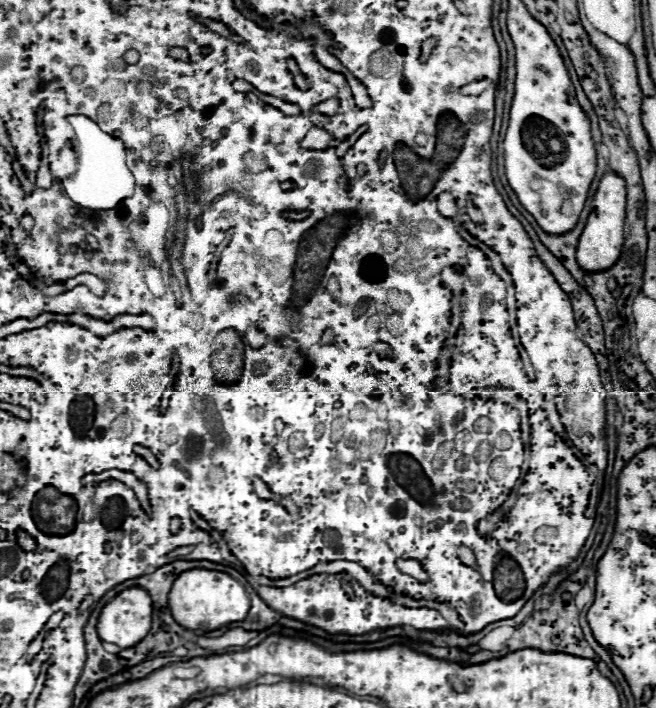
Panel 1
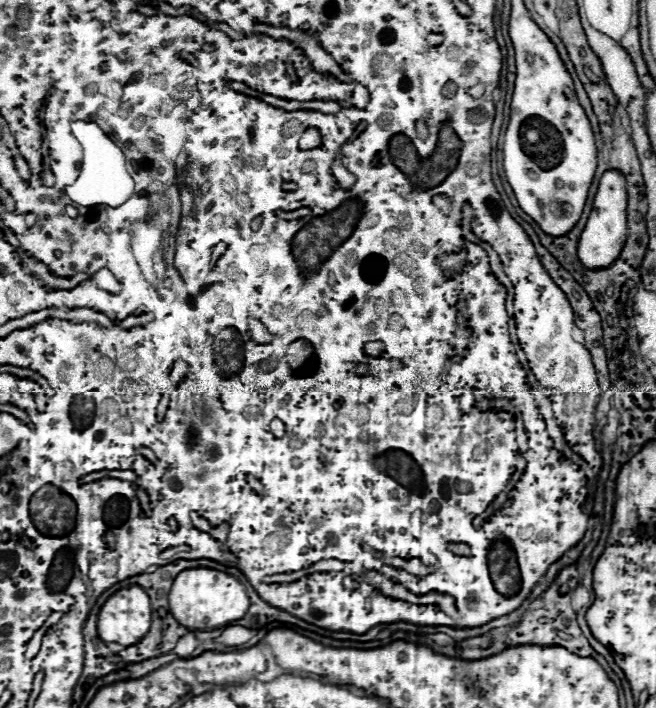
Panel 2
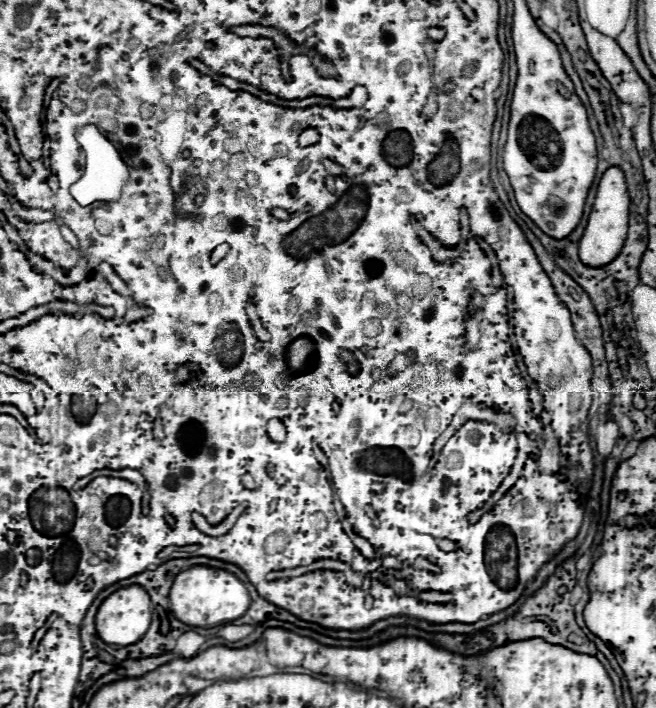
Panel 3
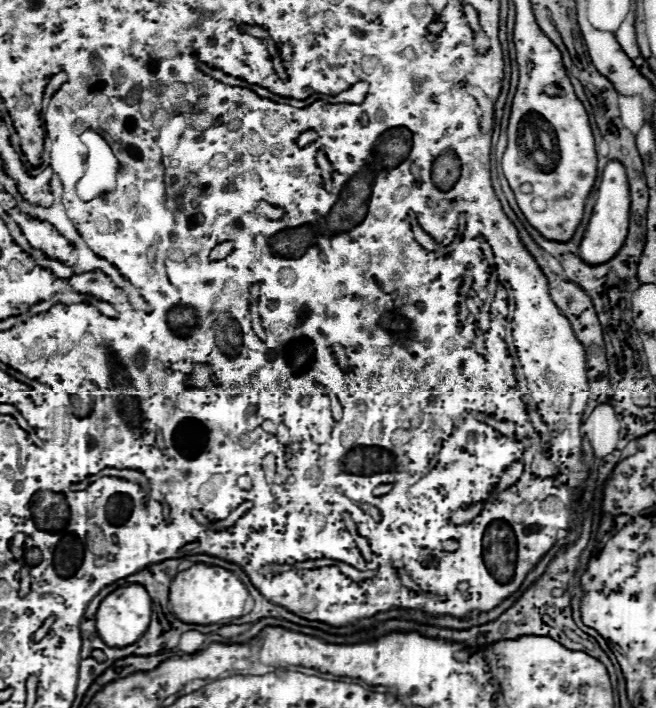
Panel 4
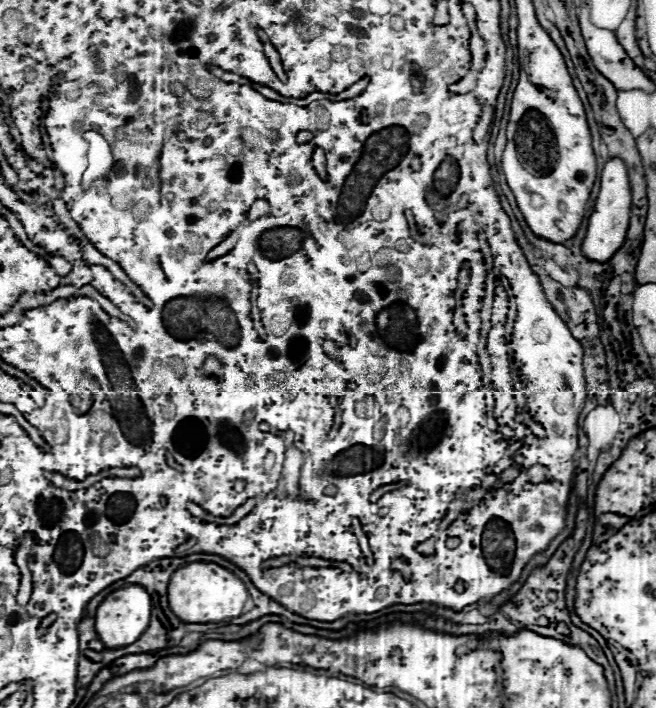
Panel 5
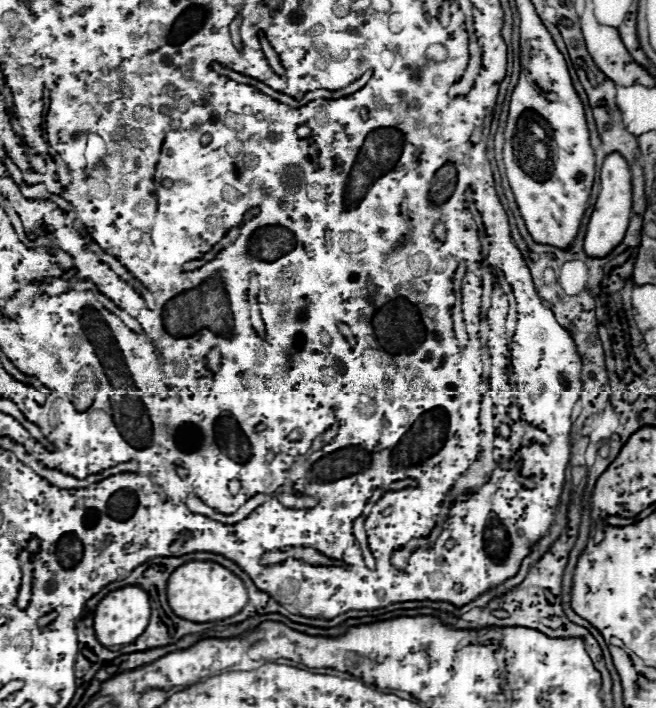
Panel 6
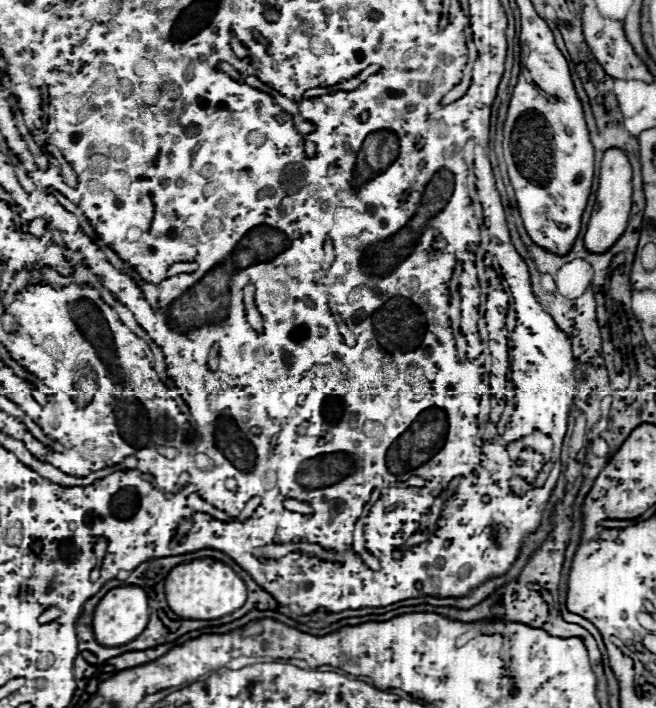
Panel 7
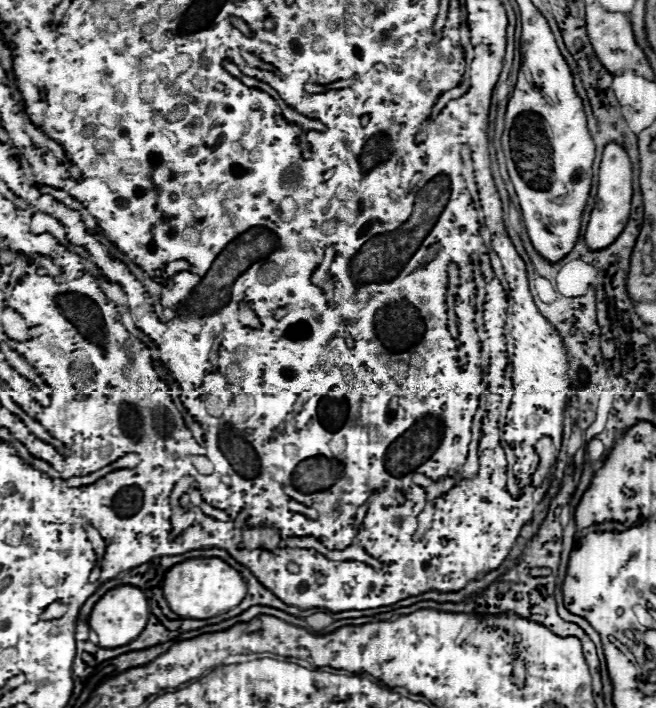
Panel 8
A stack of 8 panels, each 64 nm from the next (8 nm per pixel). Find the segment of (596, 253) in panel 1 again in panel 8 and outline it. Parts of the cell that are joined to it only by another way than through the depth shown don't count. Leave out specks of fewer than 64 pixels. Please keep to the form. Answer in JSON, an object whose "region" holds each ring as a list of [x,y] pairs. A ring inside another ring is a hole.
{"region":[[[608,144],[602,154],[600,172],[598,172],[598,202],[592,210],[584,240],[590,250],[608,248],[624,230],[630,216],[630,200],[632,200],[632,164],[624,148],[618,144]]]}

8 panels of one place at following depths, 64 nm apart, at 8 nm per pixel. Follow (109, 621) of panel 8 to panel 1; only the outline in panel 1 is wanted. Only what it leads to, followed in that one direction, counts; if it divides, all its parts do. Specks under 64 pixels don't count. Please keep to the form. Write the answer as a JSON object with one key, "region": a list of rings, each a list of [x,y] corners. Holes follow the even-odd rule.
{"region":[[[128,588],[108,602],[98,618],[98,636],[120,648],[136,646],[152,626],[152,600],[142,588]]]}

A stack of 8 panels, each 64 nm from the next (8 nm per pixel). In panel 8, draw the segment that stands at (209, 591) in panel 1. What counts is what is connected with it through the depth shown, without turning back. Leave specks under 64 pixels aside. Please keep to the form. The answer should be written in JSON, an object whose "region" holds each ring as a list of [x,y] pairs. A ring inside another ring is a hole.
{"region":[[[192,558],[172,566],[164,576],[164,598],[172,612],[190,620],[214,618],[236,608],[246,596],[246,582],[238,570],[220,558]]]}

